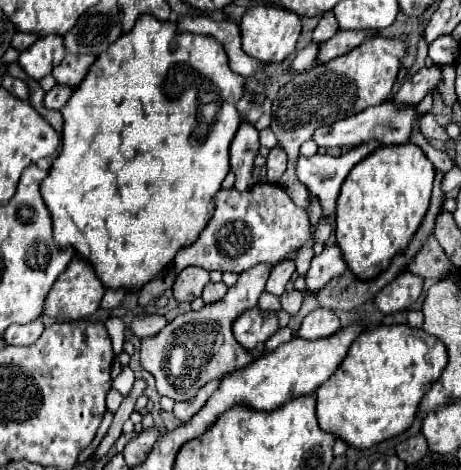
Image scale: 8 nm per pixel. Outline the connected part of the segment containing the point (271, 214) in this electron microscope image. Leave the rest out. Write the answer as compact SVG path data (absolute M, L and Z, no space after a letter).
M258 183L244 193L234 187L220 189L214 199L216 211L208 221L206 229L190 247L184 247L176 253L172 265L176 275L190 265L202 267L206 271L244 273L246 269L264 261L284 261L290 249L302 247L310 237L320 237L320 243L326 243L332 233L332 219L320 223L320 227L314 229L304 209L294 205L288 193L276 183Z

